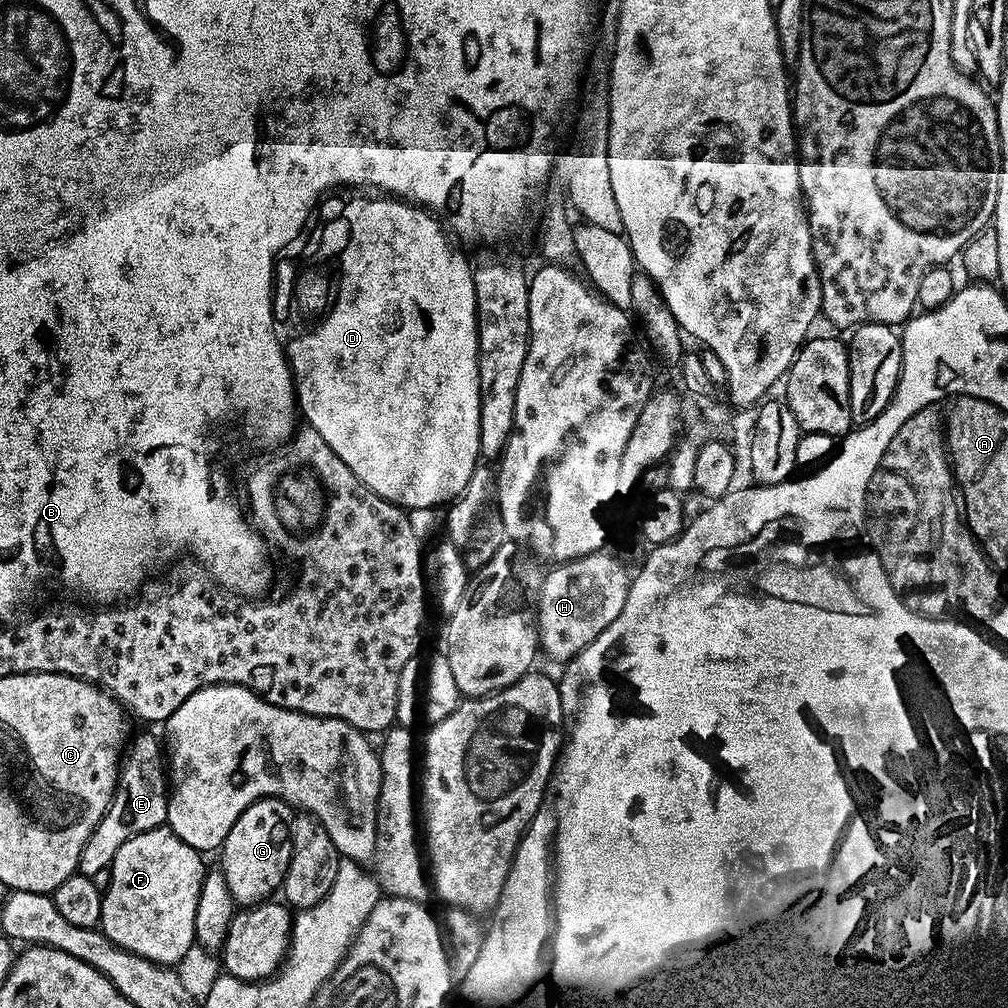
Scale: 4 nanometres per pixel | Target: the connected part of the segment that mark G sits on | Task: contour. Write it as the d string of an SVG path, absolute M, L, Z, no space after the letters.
M265 798L255 800L251 806L243 812L234 822L230 834L226 834L223 844L218 849L220 864L218 871L226 878L226 886L233 901L240 906L251 906L269 899L272 891L279 889L284 882L284 875L290 862L290 850L292 849L292 818L293 809L285 800Z

